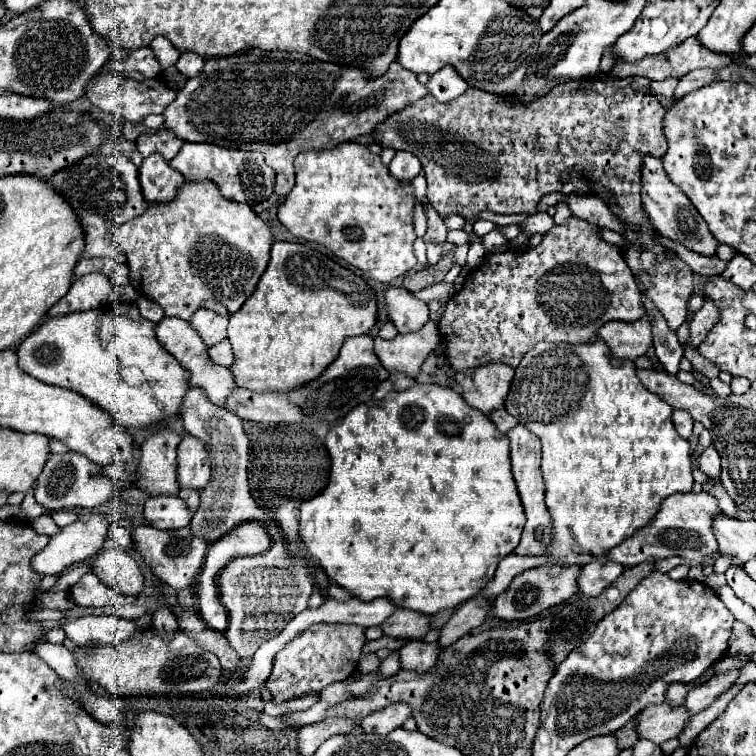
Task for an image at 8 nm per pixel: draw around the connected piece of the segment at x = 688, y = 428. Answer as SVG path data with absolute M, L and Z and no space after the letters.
M674 410L672 414L672 420L674 420L674 426L676 426L676 432L682 436L682 438L690 438L692 436L692 416L686 412L686 410Z

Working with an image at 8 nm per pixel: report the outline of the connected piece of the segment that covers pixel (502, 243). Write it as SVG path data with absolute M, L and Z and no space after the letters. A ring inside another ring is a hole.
M492 230L484 236L486 252L504 252L508 248L508 238L500 230Z

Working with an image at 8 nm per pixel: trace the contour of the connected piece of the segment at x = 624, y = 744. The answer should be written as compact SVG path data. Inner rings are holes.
M634 718L632 722L628 722L628 726L622 726L614 736L616 738L622 738L622 742L620 742L620 748L624 750L624 748L632 748L636 742L638 742L638 730L636 730L636 726L638 726L638 720Z

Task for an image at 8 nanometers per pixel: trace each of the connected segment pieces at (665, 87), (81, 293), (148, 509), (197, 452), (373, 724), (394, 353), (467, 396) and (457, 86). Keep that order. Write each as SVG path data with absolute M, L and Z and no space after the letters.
M666 78L666 80L662 80L662 82L652 80L652 82L650 82L650 88L652 88L654 94L660 94L660 96L664 96L664 98L672 98L676 84L678 84L676 78Z
M86 274L86 276L72 282L66 296L60 298L60 302L54 304L48 310L48 314L50 316L60 316L60 314L92 310L92 308L106 310L112 305L108 302L112 290L114 290L114 286L112 286L108 276L104 276L104 274Z
M150 496L144 504L144 516L158 530L180 530L190 524L192 512L178 496Z
M190 434L178 444L178 484L202 490L210 480L210 458L204 444Z
M404 702L386 706L382 710L378 710L376 714L370 714L362 720L362 728L366 732L376 732L376 734L388 734L396 728L400 728L404 724L406 718L412 716L412 708Z
M434 320L426 322L420 330L398 334L392 340L384 340L380 336L374 338L374 352L378 360L388 372L404 372L408 376L418 376L420 366L428 352L440 342L438 326Z
M506 364L480 366L456 374L456 382L462 386L464 400L482 414L504 408L504 398L508 396L512 378L514 368Z
M444 66L444 70L432 74L426 88L438 102L450 102L468 90L468 82L464 82L452 66Z

